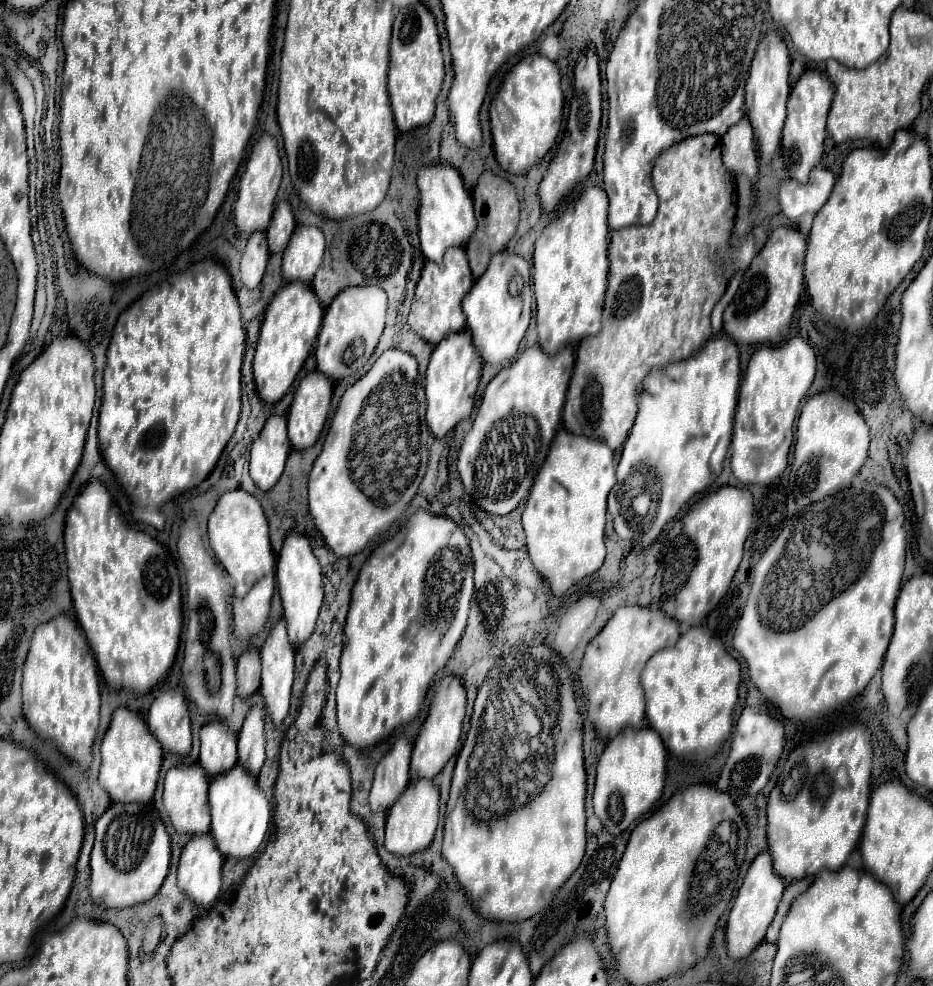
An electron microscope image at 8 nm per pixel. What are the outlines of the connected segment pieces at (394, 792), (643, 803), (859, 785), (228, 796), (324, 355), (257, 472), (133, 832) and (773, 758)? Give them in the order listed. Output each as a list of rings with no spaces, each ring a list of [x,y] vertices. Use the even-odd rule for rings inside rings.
[[[400,736],[394,742],[392,750],[378,762],[370,790],[372,812],[388,810],[408,786],[410,754],[412,754],[412,742],[406,736]]]
[[[644,726],[638,730],[627,728],[610,740],[598,758],[596,788],[594,788],[594,814],[612,836],[622,834],[636,818],[646,814],[650,806],[662,796],[666,778],[666,748],[660,736]],[[624,806],[624,816],[622,816]]]
[[[852,724],[828,734],[828,738],[812,740],[794,748],[784,764],[784,770],[768,796],[768,846],[774,858],[774,870],[786,880],[802,880],[822,870],[840,870],[846,858],[858,844],[866,822],[870,800],[870,774],[872,774],[872,744],[862,724]]]
[[[236,764],[232,770],[228,770],[228,774],[218,774],[212,778],[208,798],[212,810],[210,834],[216,842],[216,848],[228,858],[252,856],[262,844],[270,826],[270,804],[256,786],[256,778]]]
[[[348,286],[338,292],[324,314],[316,342],[316,366],[330,380],[358,372],[374,352],[386,322],[386,292],[378,286]]]
[[[270,416],[250,450],[250,476],[262,492],[270,490],[278,482],[290,448],[292,446],[286,436],[286,418]]]
[[[112,804],[96,822],[96,840],[90,854],[90,896],[108,908],[126,908],[150,900],[162,886],[170,866],[170,836],[152,804]]]
[[[744,708],[736,722],[736,728],[734,728],[734,738],[732,738],[728,760],[722,768],[722,774],[716,784],[718,790],[728,792],[736,800],[746,794],[758,794],[766,786],[772,770],[776,768],[782,748],[784,748],[782,722],[776,716],[772,716],[770,712],[764,712],[758,708]]]

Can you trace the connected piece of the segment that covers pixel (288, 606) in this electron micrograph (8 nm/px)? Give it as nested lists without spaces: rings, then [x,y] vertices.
[[[290,532],[284,538],[282,550],[278,554],[278,564],[276,564],[276,582],[278,582],[278,592],[284,606],[284,620],[288,624],[288,638],[294,646],[300,646],[310,638],[318,618],[318,610],[322,606],[322,598],[324,598],[320,564],[312,554],[310,542],[304,536]]]

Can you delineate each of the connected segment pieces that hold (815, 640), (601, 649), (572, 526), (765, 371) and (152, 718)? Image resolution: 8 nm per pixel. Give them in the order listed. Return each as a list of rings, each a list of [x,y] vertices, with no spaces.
[[[882,484],[880,502],[884,502],[884,530],[880,530],[880,546],[876,546],[872,552],[872,562],[868,562],[868,570],[860,574],[860,582],[856,582],[856,586],[848,586],[848,590],[844,590],[844,594],[836,594],[836,598],[832,598],[824,610],[816,610],[816,618],[812,618],[812,622],[804,622],[804,626],[796,624],[796,634],[772,634],[772,618],[770,630],[756,626],[756,622],[738,622],[734,632],[734,648],[740,652],[740,656],[744,656],[752,682],[760,690],[762,698],[778,706],[790,720],[810,720],[838,708],[846,700],[856,698],[882,666],[882,658],[894,630],[894,602],[902,584],[906,530],[900,502]]]
[[[624,606],[614,612],[600,634],[586,648],[580,680],[588,698],[588,718],[592,720],[598,736],[612,738],[622,728],[640,728],[644,722],[644,690],[640,686],[640,674],[644,664],[668,646],[674,646],[680,638],[678,622],[666,618],[662,610],[650,610],[642,606]]]
[[[564,428],[556,432],[548,458],[534,478],[528,504],[522,512],[530,560],[548,580],[556,596],[564,594],[582,578],[594,574],[604,562],[606,498],[616,482],[614,470],[616,458],[604,440],[574,436]]]
[[[792,336],[776,346],[758,348],[742,378],[732,436],[732,474],[742,484],[770,484],[788,464],[792,424],[800,400],[816,374],[816,354],[806,340]]]
[[[162,690],[156,700],[152,702],[150,710],[148,710],[148,728],[150,732],[160,740],[162,748],[174,754],[182,754],[186,756],[192,748],[192,724],[190,724],[190,712],[188,712],[188,704],[186,698],[180,690]]]

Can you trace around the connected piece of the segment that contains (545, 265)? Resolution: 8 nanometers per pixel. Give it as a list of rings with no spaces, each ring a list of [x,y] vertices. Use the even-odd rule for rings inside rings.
[[[598,186],[586,188],[576,198],[576,206],[566,208],[560,216],[550,220],[534,244],[532,290],[536,296],[538,344],[548,354],[556,354],[566,344],[578,344],[582,338],[600,330],[608,278],[606,250],[610,242],[606,210],[606,192]]]

